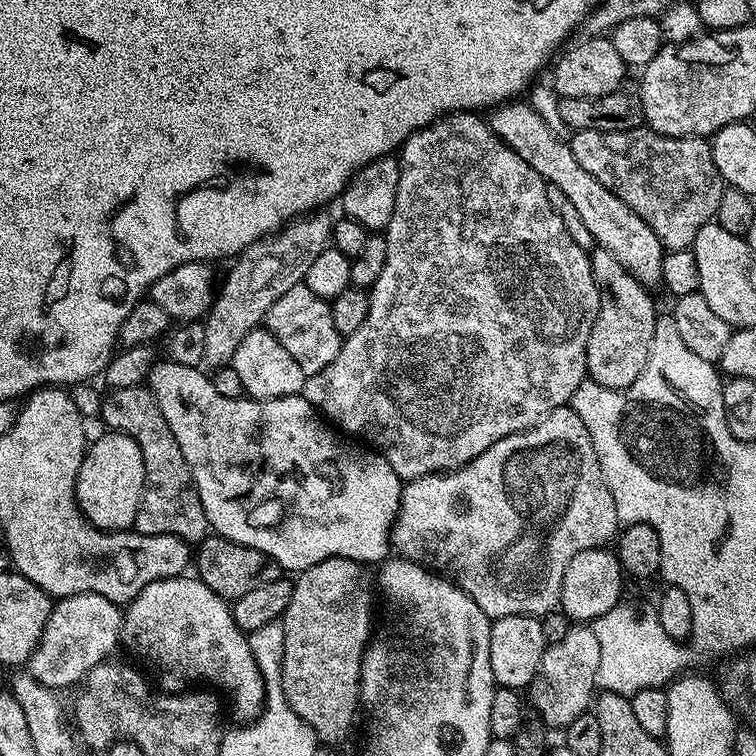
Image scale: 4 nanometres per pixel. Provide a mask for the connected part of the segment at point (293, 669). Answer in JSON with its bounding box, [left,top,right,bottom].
[282,556,374,746]

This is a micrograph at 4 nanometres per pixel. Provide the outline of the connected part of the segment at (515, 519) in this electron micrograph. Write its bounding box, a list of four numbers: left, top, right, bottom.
[390,406,620,618]

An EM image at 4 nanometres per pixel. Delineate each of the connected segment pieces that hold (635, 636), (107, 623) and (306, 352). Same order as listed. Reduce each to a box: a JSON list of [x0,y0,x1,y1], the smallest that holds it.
[[591,628,696,698],[26,592,122,690],[263,282,342,377]]

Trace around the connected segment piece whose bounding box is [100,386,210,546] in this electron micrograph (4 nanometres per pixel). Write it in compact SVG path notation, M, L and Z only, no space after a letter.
M144 386L113 388L107 394L109 396L100 404L103 427L125 432L138 442L138 450L142 450L144 498L136 515L135 531L144 536L177 536L189 546L199 545L210 532L206 510L190 466L186 466L186 458L174 438L174 430L166 426L166 418L162 418L162 410L158 410L156 397Z

